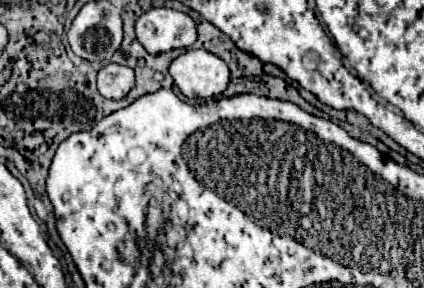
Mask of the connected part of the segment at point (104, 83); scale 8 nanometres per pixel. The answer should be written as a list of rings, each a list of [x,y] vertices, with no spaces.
[[[109,63],[97,75],[97,89],[105,99],[121,101],[135,85],[135,71],[125,65]]]

